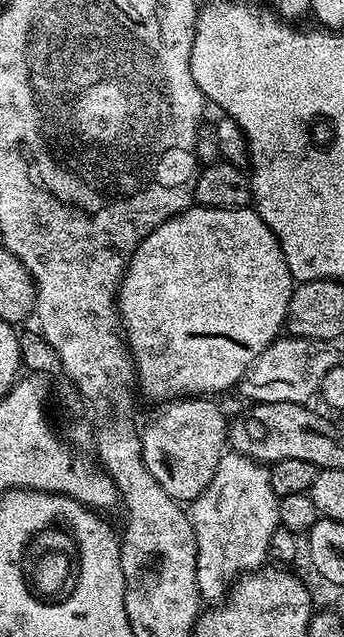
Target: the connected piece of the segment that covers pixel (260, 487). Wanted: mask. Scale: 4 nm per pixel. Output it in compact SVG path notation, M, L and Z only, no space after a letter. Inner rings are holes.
M223 454L208 489L188 507L190 524L196 533L196 581L203 600L217 600L231 581L257 571L267 562L269 542L273 531L280 526L279 498L272 489L267 464L257 463L246 455Z

